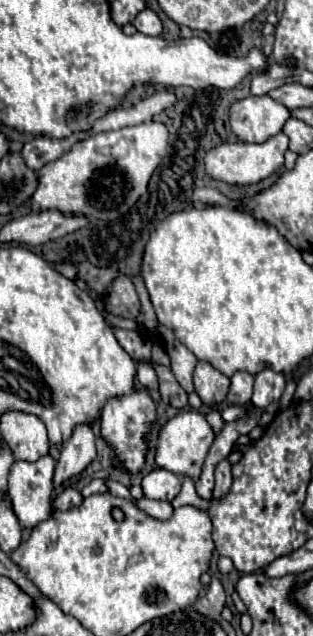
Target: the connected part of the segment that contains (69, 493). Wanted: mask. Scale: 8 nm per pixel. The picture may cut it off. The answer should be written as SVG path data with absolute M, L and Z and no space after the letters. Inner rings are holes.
M66 488L60 496L56 496L54 508L56 508L56 510L70 510L70 508L74 508L74 506L80 506L82 500L84 500L84 498L82 498L80 492L76 492L74 488Z

